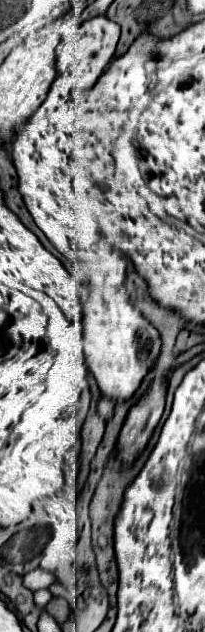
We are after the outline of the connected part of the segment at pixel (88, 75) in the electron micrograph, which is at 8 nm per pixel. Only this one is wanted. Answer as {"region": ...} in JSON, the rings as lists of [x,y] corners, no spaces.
{"region":[[[96,16],[86,20],[78,30],[78,39],[71,39],[69,35],[63,35],[61,40],[62,52],[56,60],[56,78],[67,70],[74,72],[74,78],[78,78],[78,85],[84,82],[84,90],[92,88],[104,68],[114,58],[114,50],[120,38],[120,30],[116,22],[110,22],[106,16]]]}

